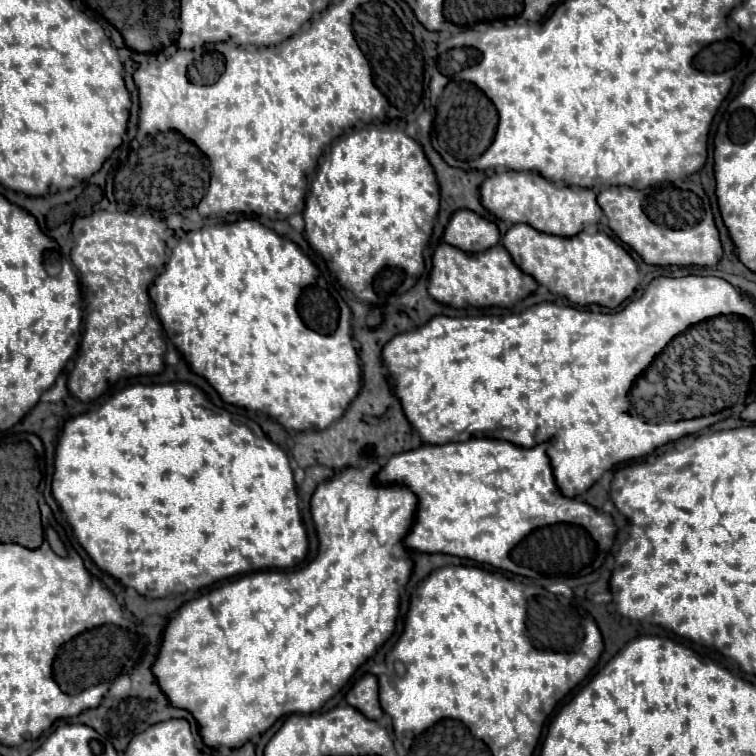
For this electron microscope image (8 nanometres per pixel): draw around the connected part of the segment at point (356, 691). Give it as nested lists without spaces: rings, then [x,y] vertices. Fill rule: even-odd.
[[[365,675],[361,677],[347,693],[347,701],[349,705],[353,705],[355,709],[359,709],[365,717],[379,721],[383,717],[383,709],[379,705],[379,683],[375,675]],[[373,687],[373,691],[371,691]],[[373,699],[373,705],[371,705]]]

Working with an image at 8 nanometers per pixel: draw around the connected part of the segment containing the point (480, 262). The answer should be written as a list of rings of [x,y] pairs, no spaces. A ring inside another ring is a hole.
[[[441,243],[433,253],[433,269],[429,281],[429,295],[451,307],[513,307],[517,301],[537,289],[537,281],[523,273],[503,245],[493,245],[481,253],[463,253],[461,249]]]

